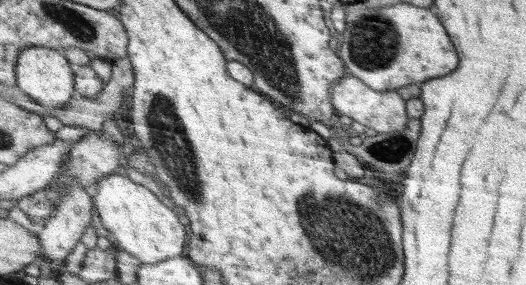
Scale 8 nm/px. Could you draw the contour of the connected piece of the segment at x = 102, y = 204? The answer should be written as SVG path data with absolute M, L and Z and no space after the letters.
M120 173L108 174L94 184L97 195L93 204L99 213L101 224L109 231L115 250L122 250L140 259L143 264L157 264L168 258L183 254L185 230L177 218L178 214L165 208L151 190L139 186Z

